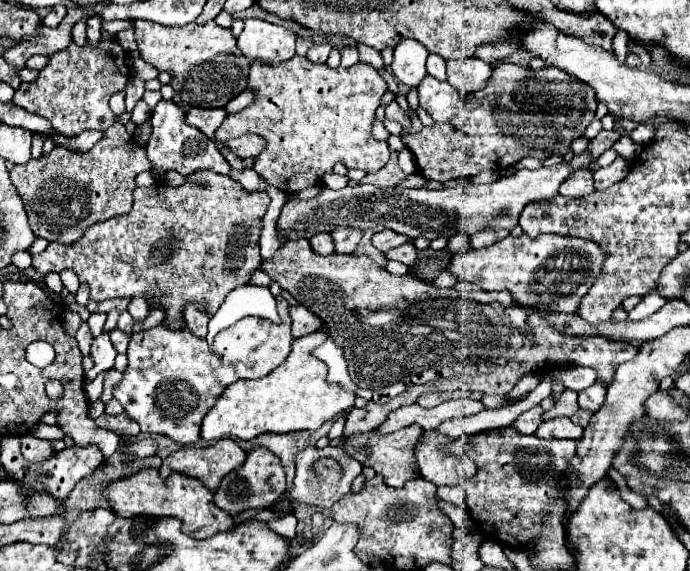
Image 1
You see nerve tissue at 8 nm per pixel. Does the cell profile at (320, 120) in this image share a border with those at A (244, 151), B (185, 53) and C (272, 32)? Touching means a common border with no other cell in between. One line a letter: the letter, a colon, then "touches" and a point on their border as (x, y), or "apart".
A: touches (253, 133)
B: touches (247, 75)
C: touches (272, 63)

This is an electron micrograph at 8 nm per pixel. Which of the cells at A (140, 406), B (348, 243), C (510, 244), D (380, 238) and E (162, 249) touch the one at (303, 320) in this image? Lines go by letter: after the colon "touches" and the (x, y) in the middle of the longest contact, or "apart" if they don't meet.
A: touches (291, 323)
B: apart
C: apart
D: apart
E: apart

